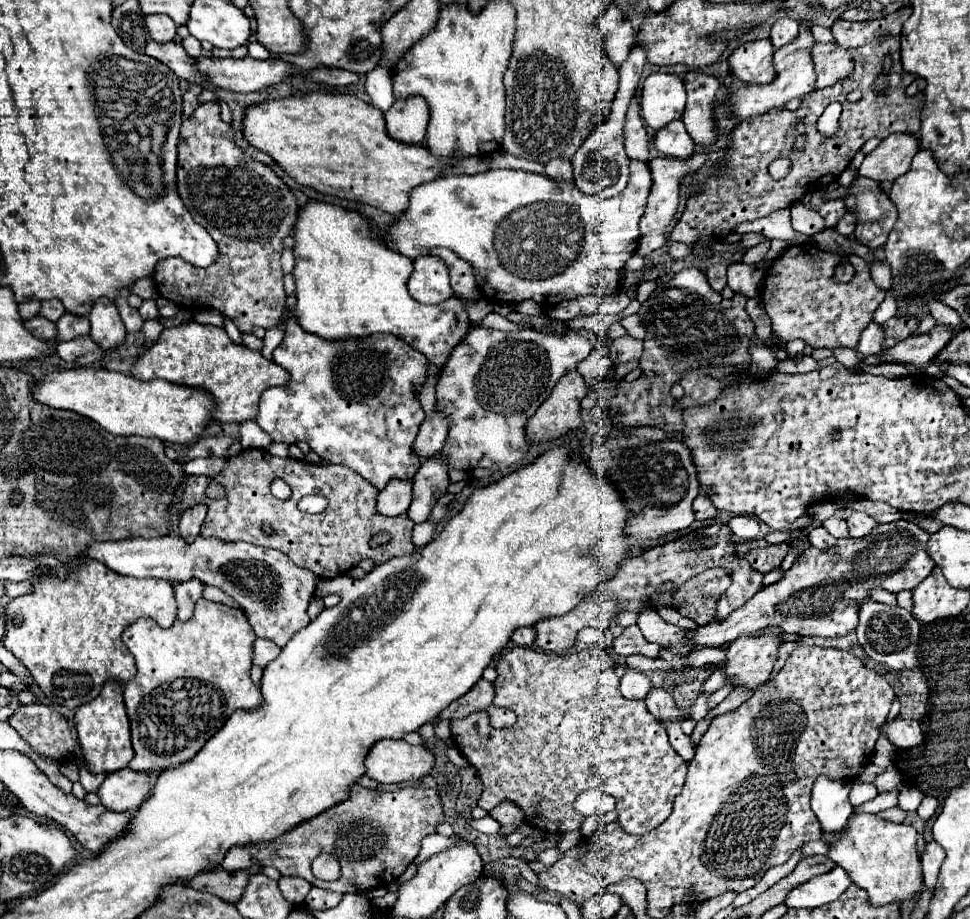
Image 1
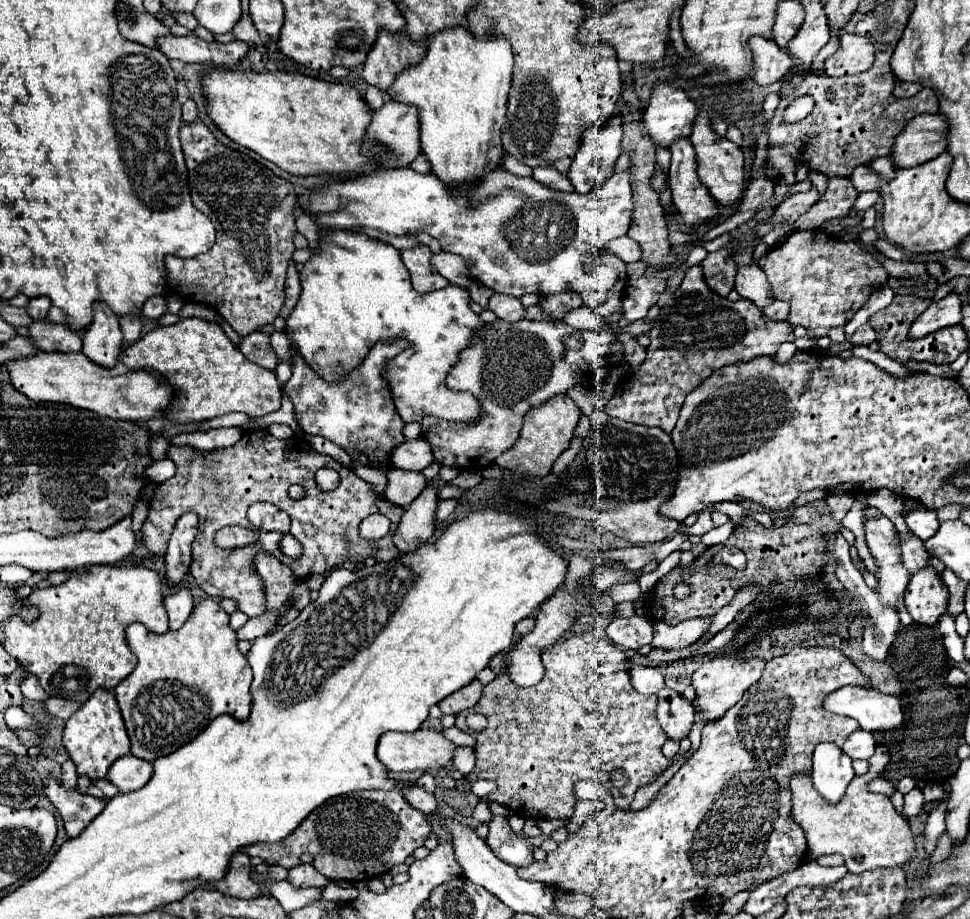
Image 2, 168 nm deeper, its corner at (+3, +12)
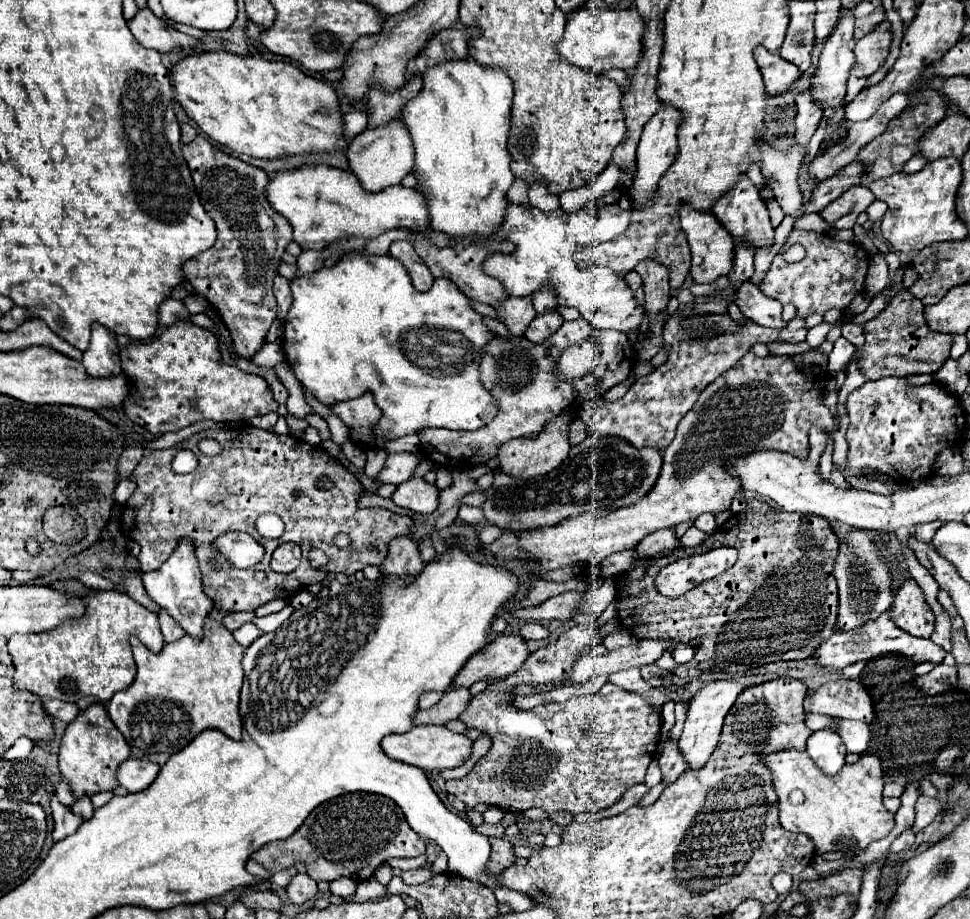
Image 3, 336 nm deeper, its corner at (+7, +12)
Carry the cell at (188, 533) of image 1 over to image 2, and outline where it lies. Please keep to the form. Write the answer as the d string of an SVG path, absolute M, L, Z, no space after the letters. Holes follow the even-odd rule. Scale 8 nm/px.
M192 511L184 513L176 521L176 527L166 551L166 575L172 585L178 585L184 579L186 571L190 569L190 563L192 563L190 545L196 537L196 531L198 531L198 517Z

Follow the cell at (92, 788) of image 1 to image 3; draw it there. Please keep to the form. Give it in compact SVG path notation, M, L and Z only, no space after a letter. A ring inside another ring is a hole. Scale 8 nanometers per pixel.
M82 797L82 799L78 799L78 801L74 803L72 811L78 813L78 815L82 815L82 819L90 819L92 813L94 813L94 807L92 807L90 797Z

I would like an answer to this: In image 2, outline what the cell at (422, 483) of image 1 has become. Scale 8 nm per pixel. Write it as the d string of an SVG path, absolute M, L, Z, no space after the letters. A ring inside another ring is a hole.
M426 485L424 491L410 503L394 535L396 547L404 551L414 551L418 545L426 543L434 533L434 511L438 503L436 485Z

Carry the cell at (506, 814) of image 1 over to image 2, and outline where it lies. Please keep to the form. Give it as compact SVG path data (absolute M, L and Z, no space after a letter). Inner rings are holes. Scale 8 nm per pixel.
M494 815L488 827L490 833L486 843L498 859L510 863L512 867L524 867L532 863L532 845L510 829L506 815Z

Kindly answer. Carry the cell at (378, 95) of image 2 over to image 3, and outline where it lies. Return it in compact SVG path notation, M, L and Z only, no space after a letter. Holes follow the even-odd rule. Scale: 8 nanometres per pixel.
M354 107L350 113L344 115L344 139L348 139L348 143L360 135L368 125L368 117L360 107Z

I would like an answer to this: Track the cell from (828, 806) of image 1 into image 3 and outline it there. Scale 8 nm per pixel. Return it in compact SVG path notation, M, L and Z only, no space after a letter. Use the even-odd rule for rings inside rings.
M820 729L812 733L806 743L806 753L826 775L836 775L846 763L846 747L840 735L832 729Z

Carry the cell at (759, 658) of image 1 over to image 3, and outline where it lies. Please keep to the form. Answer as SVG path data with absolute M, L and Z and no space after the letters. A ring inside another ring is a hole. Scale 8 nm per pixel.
M714 681L714 683L706 683L696 697L688 703L688 717L684 721L684 731L682 737L678 741L678 749L684 755L684 761L688 765L688 769L700 769L704 767L704 763L710 759L714 747L718 745L720 733L722 733L722 725L724 725L724 717L728 715L730 707L736 703L738 695L742 693L742 685L736 681Z

